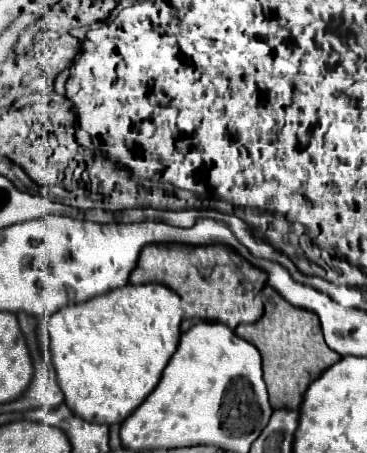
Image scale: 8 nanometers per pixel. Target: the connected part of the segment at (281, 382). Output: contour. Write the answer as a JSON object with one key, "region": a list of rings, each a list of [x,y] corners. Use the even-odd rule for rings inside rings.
{"region":[[[273,288],[261,290],[265,312],[253,324],[243,324],[235,328],[235,334],[247,342],[251,342],[263,358],[263,380],[267,384],[269,402],[275,410],[287,408],[297,410],[303,400],[303,392],[307,386],[329,366],[333,366],[341,356],[331,352],[323,340],[319,318],[313,312],[299,310],[287,304]]]}

